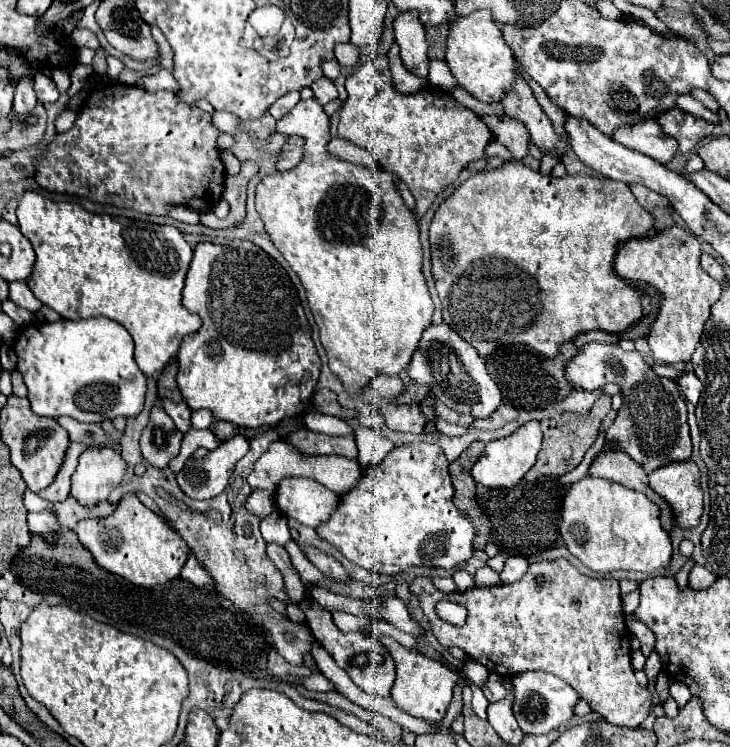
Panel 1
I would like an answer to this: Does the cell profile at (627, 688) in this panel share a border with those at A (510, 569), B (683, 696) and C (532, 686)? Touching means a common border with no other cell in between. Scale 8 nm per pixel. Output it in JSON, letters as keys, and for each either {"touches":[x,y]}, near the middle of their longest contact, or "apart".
{"A":{"touches":[517,580]},"B":"apart","C":{"touches":[551,674]}}

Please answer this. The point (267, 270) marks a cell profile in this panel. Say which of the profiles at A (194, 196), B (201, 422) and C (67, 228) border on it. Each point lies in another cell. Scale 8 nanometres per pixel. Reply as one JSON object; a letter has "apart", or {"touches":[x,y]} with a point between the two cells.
{"A":"apart","B":{"touches":[207,409]},"C":{"touches":[187,309]}}

